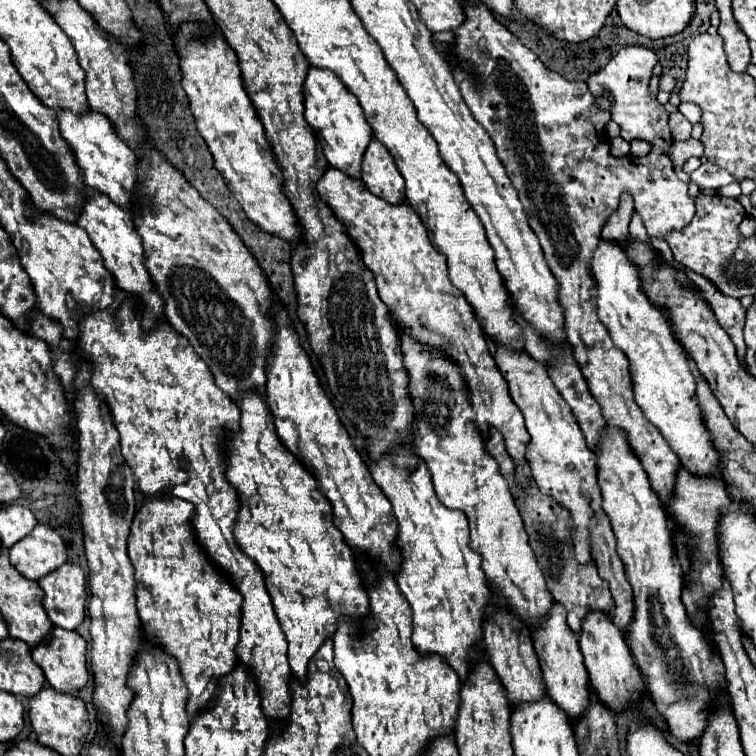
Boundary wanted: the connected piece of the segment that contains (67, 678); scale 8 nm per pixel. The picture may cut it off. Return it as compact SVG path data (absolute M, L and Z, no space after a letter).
M54 626L48 636L42 640L42 644L38 644L32 650L32 658L34 662L42 668L48 684L60 692L78 692L86 680L88 680L88 670L86 670L86 640L72 630L58 630L58 626Z

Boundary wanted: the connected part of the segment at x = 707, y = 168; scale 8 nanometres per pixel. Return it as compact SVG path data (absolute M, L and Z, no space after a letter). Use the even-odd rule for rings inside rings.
M704 162L698 170L694 170L694 172L690 174L690 178L692 178L692 182L698 184L702 190L706 190L706 188L718 190L720 186L726 186L726 184L734 182L734 178L732 178L726 170L714 166L714 164L710 164L710 162Z

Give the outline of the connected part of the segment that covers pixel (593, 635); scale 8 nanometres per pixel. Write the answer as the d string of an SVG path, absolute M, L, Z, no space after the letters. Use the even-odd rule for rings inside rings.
M590 610L590 614L586 614L586 618L582 620L580 650L584 654L584 664L590 674L590 686L594 686L598 700L602 700L612 710L620 710L640 698L642 692L640 672L634 666L634 658L624 640L624 634L614 626L610 614L598 614L596 610L594 612Z

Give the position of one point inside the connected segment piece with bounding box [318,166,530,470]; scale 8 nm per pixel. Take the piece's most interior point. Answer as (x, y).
(412, 276)

